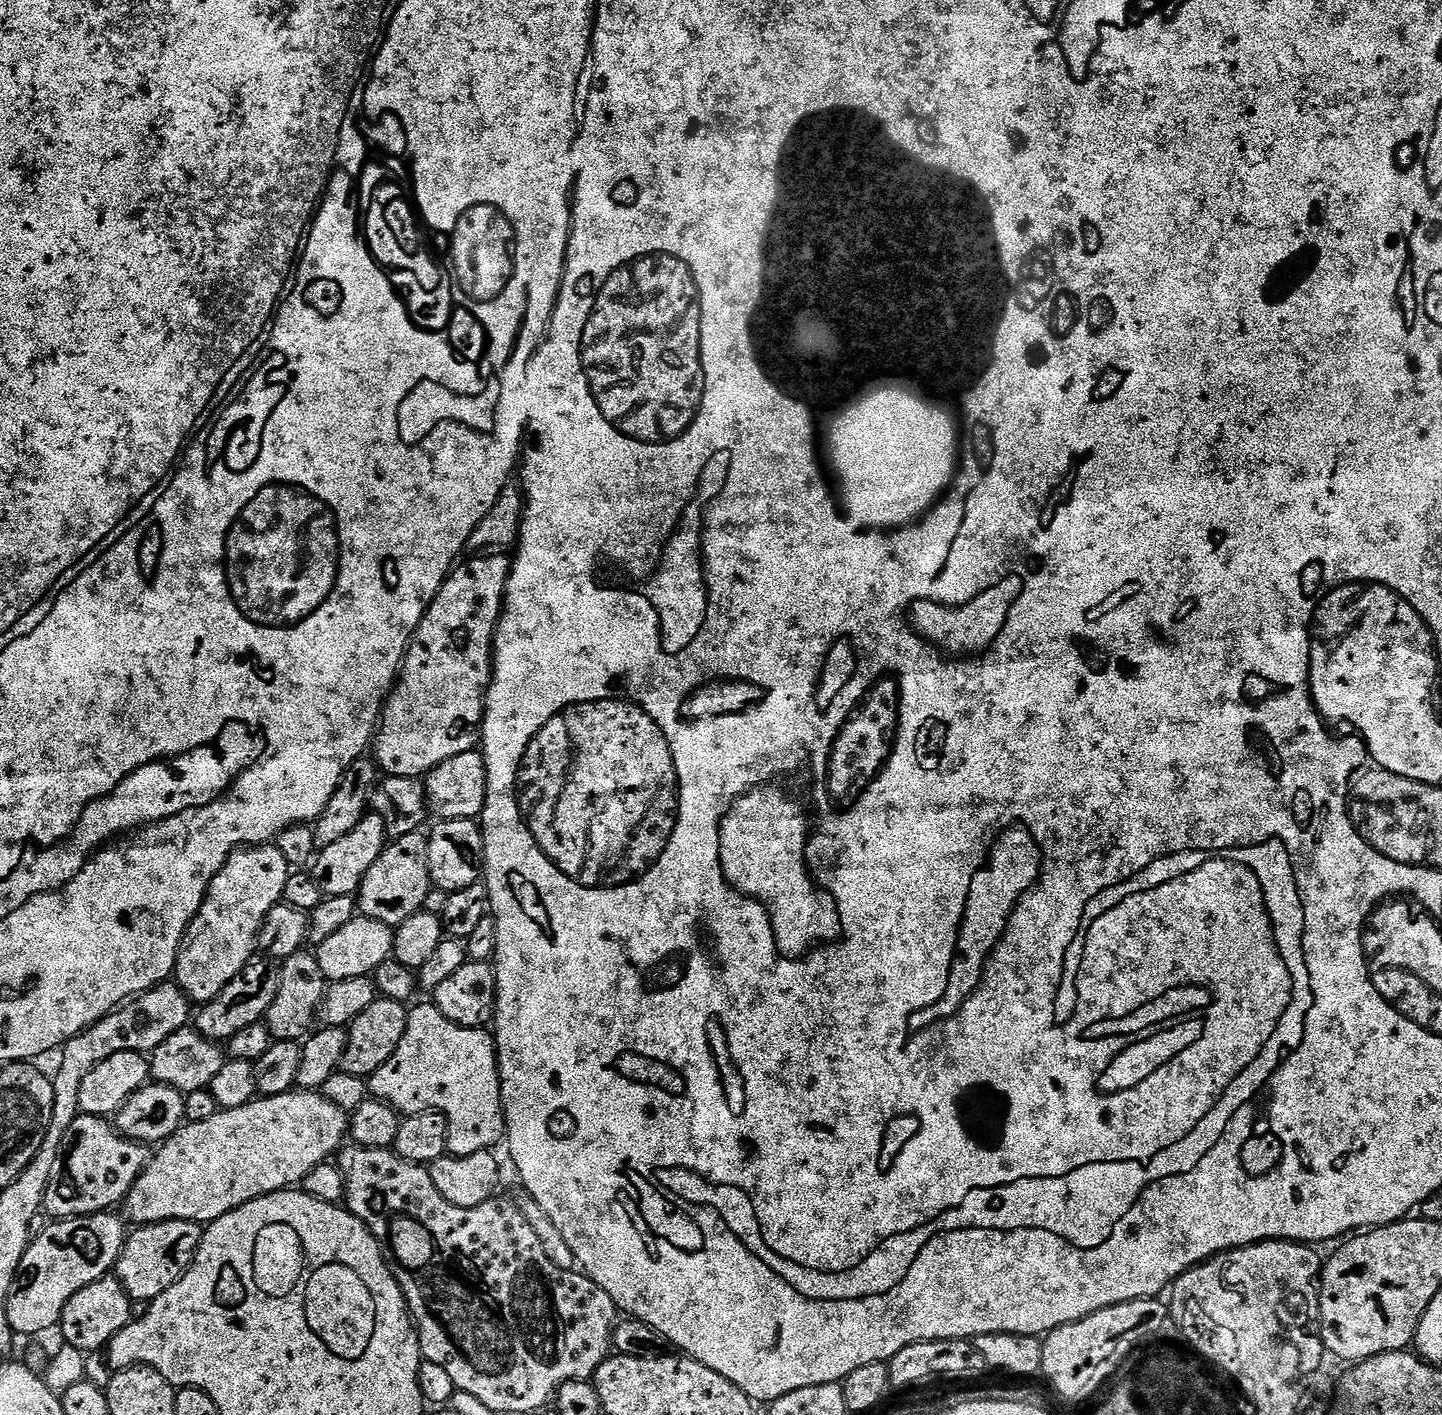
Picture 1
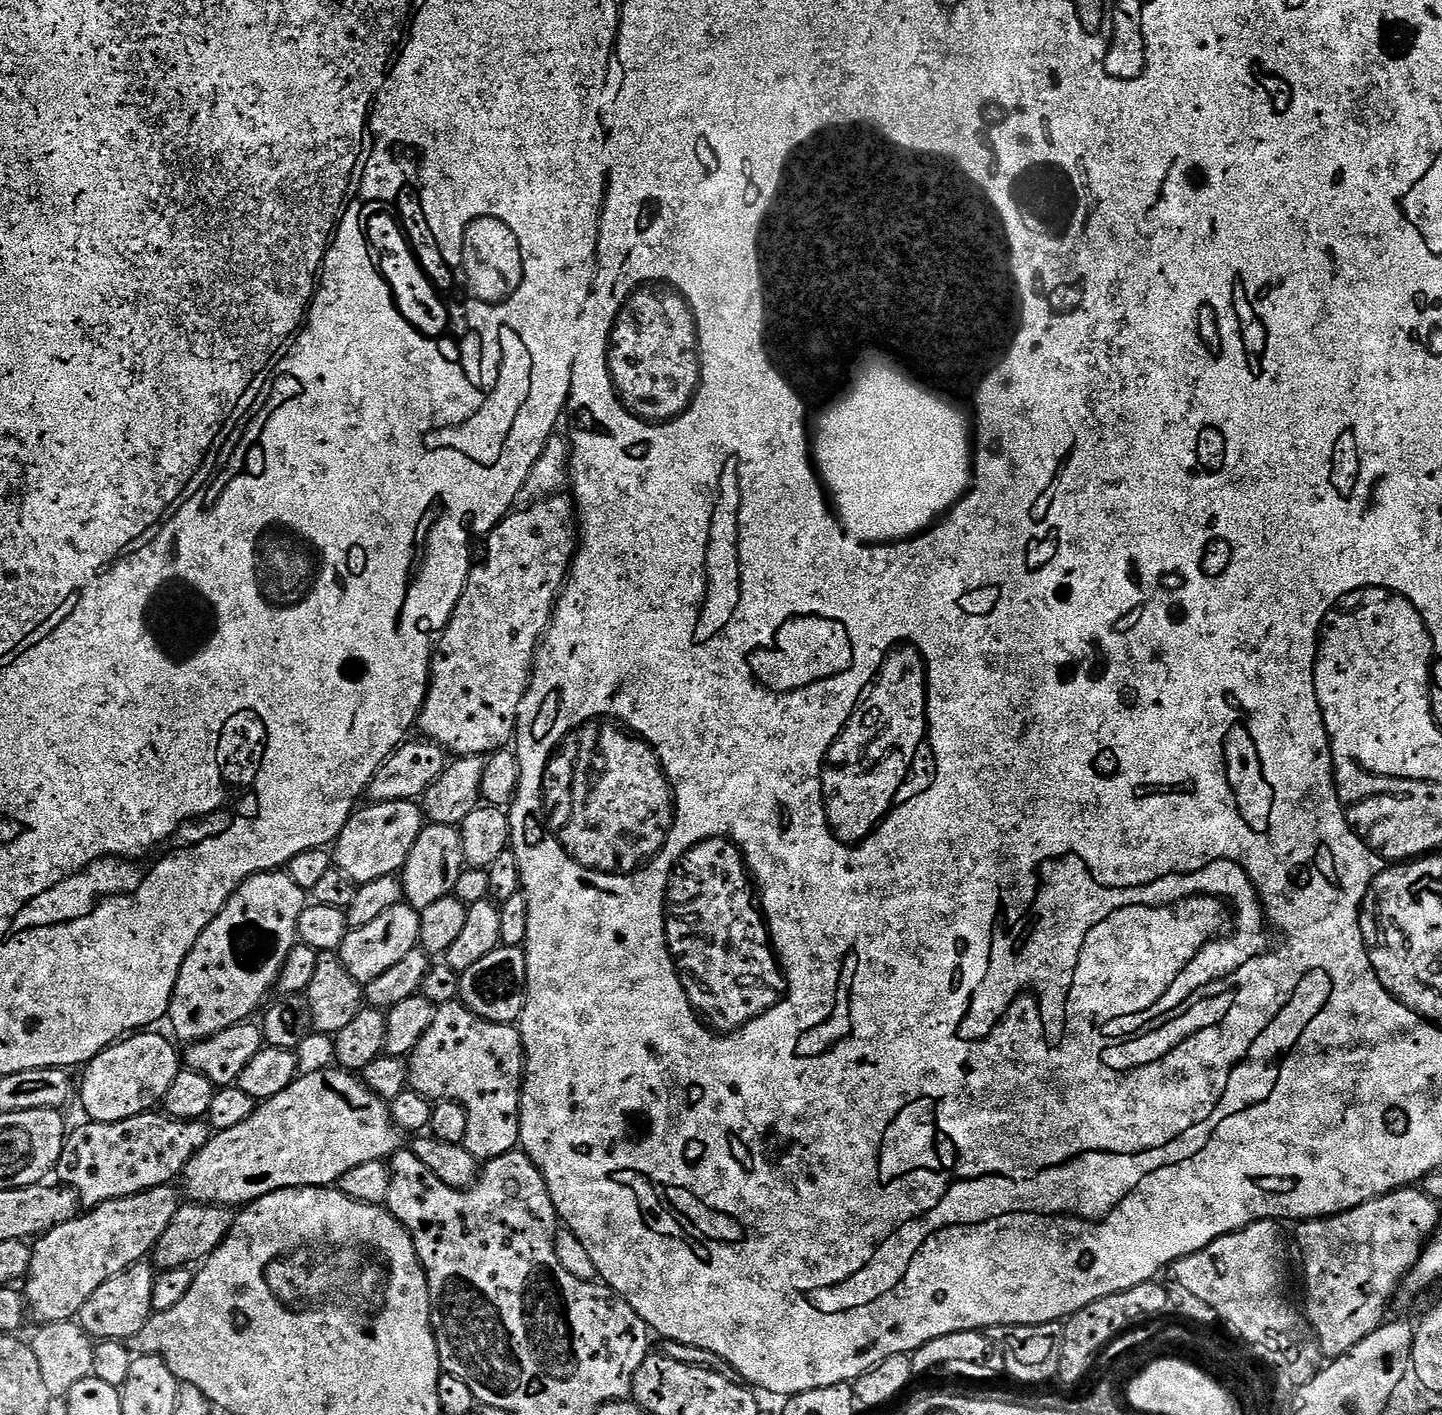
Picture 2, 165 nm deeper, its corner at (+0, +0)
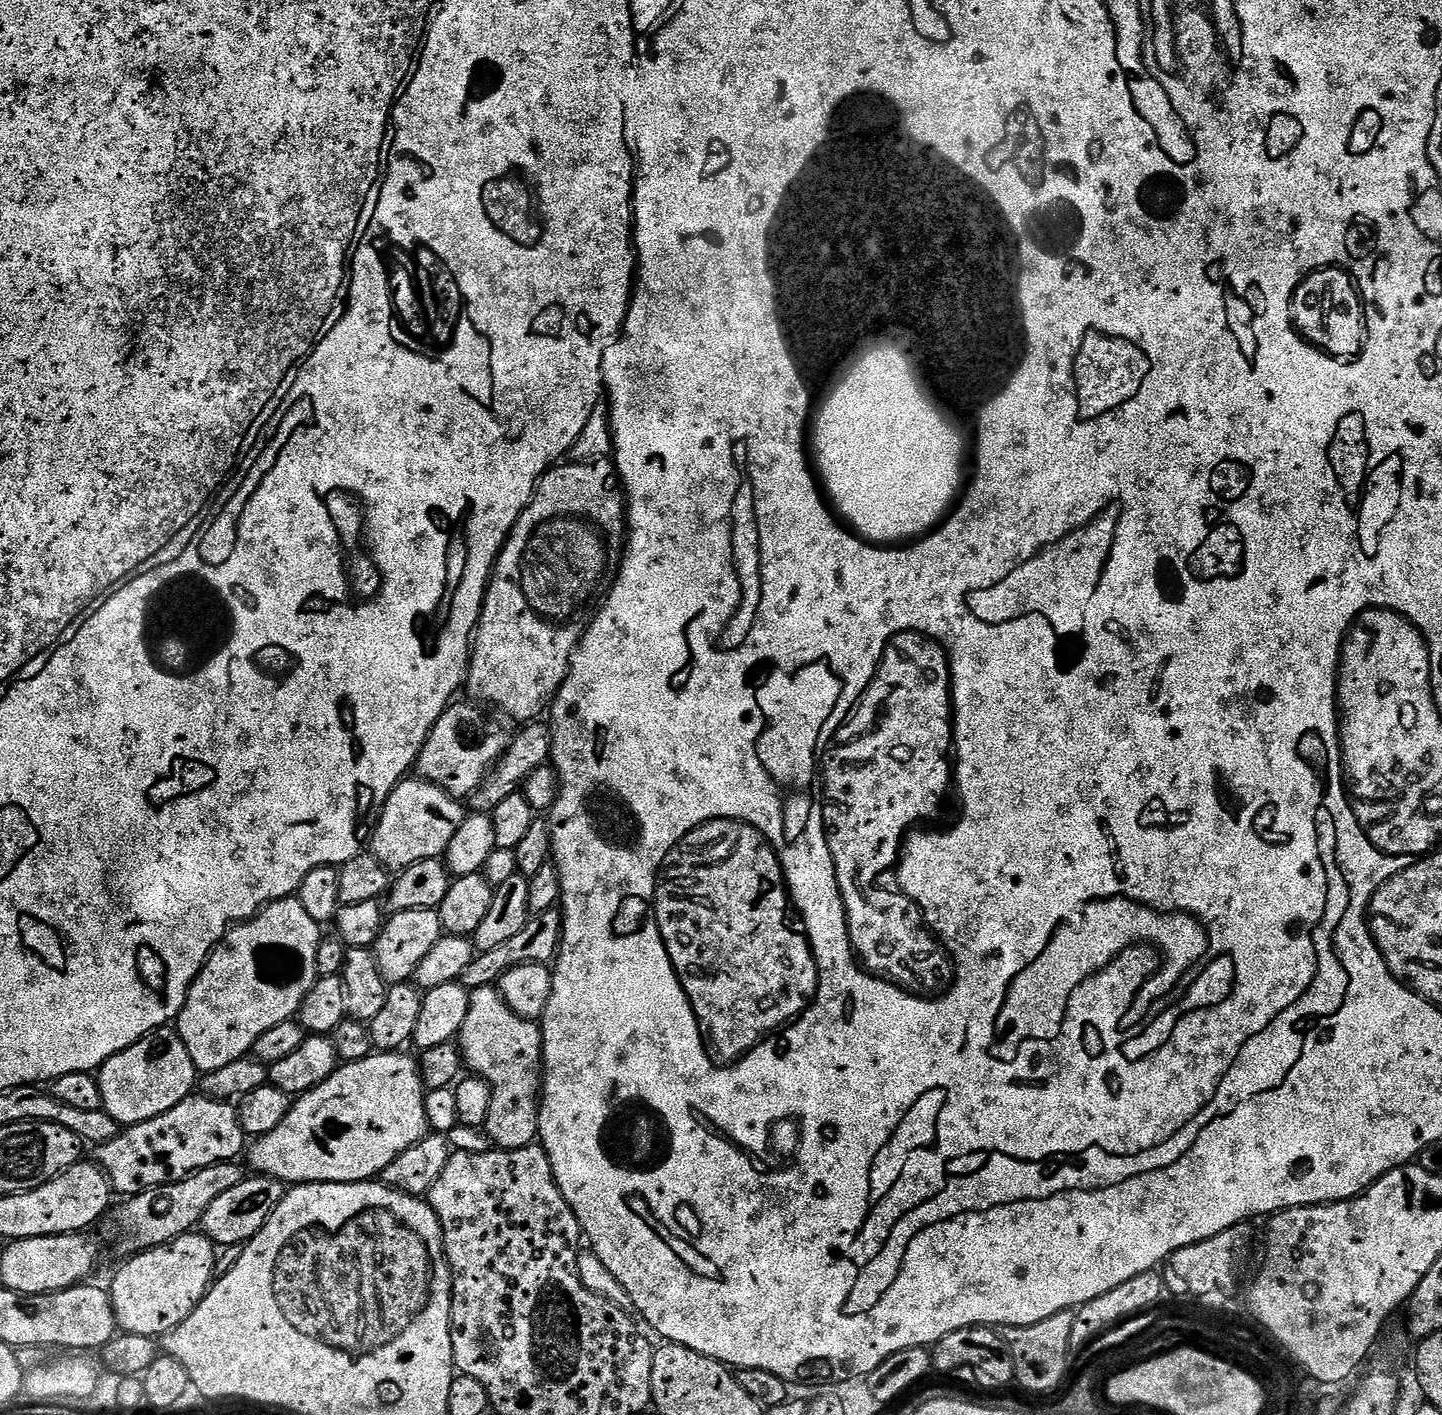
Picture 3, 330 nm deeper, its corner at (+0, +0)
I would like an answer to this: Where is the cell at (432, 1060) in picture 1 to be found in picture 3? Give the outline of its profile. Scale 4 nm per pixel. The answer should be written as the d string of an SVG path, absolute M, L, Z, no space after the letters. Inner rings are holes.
M487 984L470 991L470 1010L458 1037L458 1047L469 1073L483 1076L492 1087L490 1114L484 1128L500 1150L518 1150L537 1143L544 1071L544 1039L540 1024L516 1016L499 987Z

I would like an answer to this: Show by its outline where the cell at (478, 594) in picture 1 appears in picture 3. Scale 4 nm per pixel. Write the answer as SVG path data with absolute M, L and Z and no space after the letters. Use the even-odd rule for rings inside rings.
M601 458L597 460L586 460L583 462L560 462L555 466L548 469L547 472L544 473L540 478L540 483L536 485L536 492L532 496L532 500L526 506L526 510L523 514L518 518L518 522L512 527L512 532L508 536L508 540L504 543L504 549L500 552L500 556L496 560L496 565L492 568L492 576L488 579L488 589L486 590L486 594L484 595L484 605L482 606L482 610L480 611L480 621L476 623L476 630L474 633L474 639L472 641L472 651L470 653L470 667L468 669L468 675L466 677L466 688L469 688L470 691L473 692L474 695L477 696L475 699L477 701L483 702L485 705L493 704L496 708L501 708L502 711L505 712L503 715L505 717L513 716L514 719L520 720L519 722L532 722L537 719L541 714L540 711L547 709L549 705L551 705L552 701L556 698L556 692L562 686L562 682L566 678L566 674L568 673L568 667L570 666L570 662L572 661L572 651L575 650L577 644L579 644L580 640L584 636L584 632L587 630L589 624L592 623L592 617L596 615L603 599L608 595L608 589L612 587L612 581L620 567L620 562L624 554L624 550L626 547L626 497L624 495L624 489L620 483L620 476L616 472L616 465L613 463L611 459Z

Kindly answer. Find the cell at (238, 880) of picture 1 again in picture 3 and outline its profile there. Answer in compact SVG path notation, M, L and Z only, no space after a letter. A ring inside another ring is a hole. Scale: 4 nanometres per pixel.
M298 898L273 900L251 920L229 928L190 986L186 1002L174 1021L182 1042L186 1042L186 1051L190 1053L197 1073L222 1070L222 1066L230 1066L230 1062L245 1059L266 1030L278 1026L278 1022L293 1019L299 1013L306 994L310 994L318 979L318 946L321 939L321 925L306 914Z

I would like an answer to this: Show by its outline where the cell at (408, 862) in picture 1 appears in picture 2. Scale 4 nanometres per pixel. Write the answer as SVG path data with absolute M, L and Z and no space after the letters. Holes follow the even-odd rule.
M425 823L418 834L418 842L414 842L414 850L410 850L410 858L406 858L398 876L400 885L404 888L404 900L411 908L419 910L438 902L438 898L453 895L455 883L465 868L459 827Z

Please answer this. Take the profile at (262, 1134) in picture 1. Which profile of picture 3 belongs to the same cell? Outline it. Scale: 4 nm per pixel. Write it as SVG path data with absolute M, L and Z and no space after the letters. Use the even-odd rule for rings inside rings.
M404 1050L377 1051L375 1054L361 1060L349 1060L341 1063L336 1072L330 1074L330 1078L326 1078L326 1082L322 1082L318 1086L314 1086L309 1092L304 1092L302 1095L295 1097L292 1101L292 1109L288 1111L286 1118L282 1118L282 1122L278 1122L278 1126L274 1126L274 1130L270 1130L270 1134L251 1141L246 1152L246 1157L248 1156L248 1160L246 1159L247 1167L253 1173L283 1180L285 1185L288 1186L297 1184L359 1184L379 1177L384 1168L390 1166L390 1162L394 1162L394 1158L398 1158L398 1154L410 1150L410 1146L414 1146L419 1140L424 1139L429 1131L428 1119L426 1118L426 1102L424 1101L426 1091L424 1078L420 1075L417 1057L415 1055L407 1056L406 1053L407 1051Z

